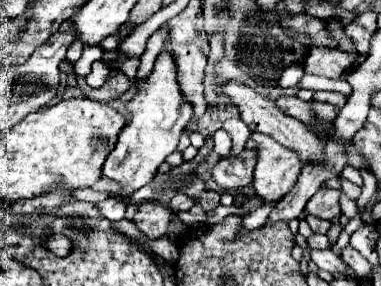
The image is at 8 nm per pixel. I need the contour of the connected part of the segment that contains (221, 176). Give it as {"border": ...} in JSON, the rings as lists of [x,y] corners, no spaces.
{"border":[[[244,149],[242,154],[232,154],[228,152],[226,156],[220,158],[220,162],[214,166],[214,182],[222,188],[228,190],[238,190],[248,184],[252,184],[252,174],[258,158],[255,150]]]}

